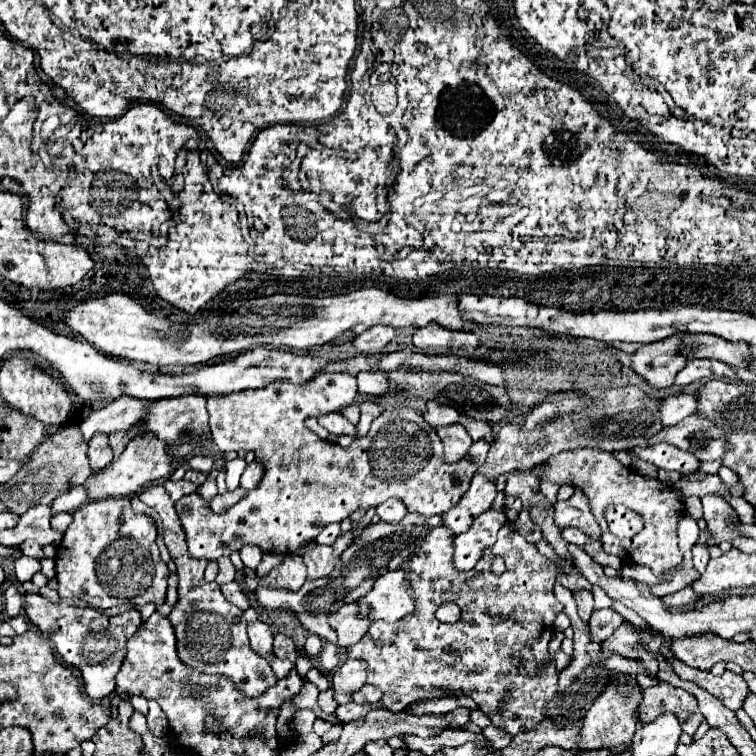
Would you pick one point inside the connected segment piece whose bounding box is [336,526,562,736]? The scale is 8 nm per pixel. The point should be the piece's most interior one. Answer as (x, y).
(507, 621)

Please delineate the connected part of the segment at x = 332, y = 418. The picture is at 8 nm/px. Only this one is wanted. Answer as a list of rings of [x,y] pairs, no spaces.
[[[332,412],[332,414],[326,414],[326,416],[320,416],[318,422],[330,432],[330,434],[346,434],[346,436],[356,436],[356,426],[346,418],[342,416],[340,412]]]

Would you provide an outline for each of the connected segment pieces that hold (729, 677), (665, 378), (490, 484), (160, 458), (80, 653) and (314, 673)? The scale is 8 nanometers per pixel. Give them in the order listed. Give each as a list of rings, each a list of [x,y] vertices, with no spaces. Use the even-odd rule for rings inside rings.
[[[666,656],[666,664],[684,680],[694,682],[700,688],[714,694],[716,698],[720,698],[724,706],[730,710],[738,710],[748,694],[748,686],[742,674],[726,670],[722,676],[714,676],[710,670],[694,670],[692,666],[686,666],[686,662],[678,660],[676,656]]]
[[[682,332],[672,334],[666,340],[644,344],[632,354],[632,368],[644,380],[656,388],[668,388],[674,384],[674,376],[686,366],[688,358],[680,352]]]
[[[474,474],[470,490],[462,500],[444,514],[444,526],[452,528],[454,534],[462,534],[470,528],[470,522],[492,508],[496,498],[496,480],[488,480],[484,474]]]
[[[138,434],[136,438],[132,438],[126,446],[126,450],[122,452],[122,456],[110,464],[108,468],[100,470],[96,476],[88,478],[84,484],[88,488],[88,498],[90,500],[102,500],[102,498],[122,498],[122,496],[132,496],[136,492],[142,490],[142,486],[168,476],[174,470],[174,456],[170,454],[170,448],[166,442],[154,438],[154,434]]]
[[[26,594],[24,610],[30,622],[46,638],[54,642],[60,658],[66,664],[72,664],[82,670],[82,678],[84,678],[86,692],[90,698],[100,700],[100,698],[110,696],[116,690],[116,674],[126,656],[126,642],[132,638],[134,630],[138,630],[138,626],[142,624],[138,610],[122,612],[118,616],[106,616],[96,608],[64,606],[64,604],[50,602],[48,598],[40,594]],[[102,644],[114,646],[114,654],[102,654]]]
[[[312,668],[308,674],[306,674],[306,678],[310,680],[310,682],[314,682],[316,686],[318,686],[318,690],[326,690],[328,686],[330,686],[330,682],[328,682],[328,678],[322,674],[322,670],[318,670],[318,668]]]

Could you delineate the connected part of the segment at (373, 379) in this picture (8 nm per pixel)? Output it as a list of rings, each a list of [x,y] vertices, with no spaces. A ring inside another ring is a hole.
[[[362,372],[356,378],[358,378],[358,394],[360,394],[360,398],[366,398],[366,396],[384,396],[392,388],[388,378],[382,376],[382,374]]]

